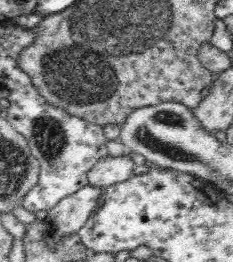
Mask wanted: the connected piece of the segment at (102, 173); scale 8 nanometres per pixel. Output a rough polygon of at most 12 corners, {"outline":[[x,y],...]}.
{"outline":[[127,152],[107,155],[89,170],[89,184],[105,187],[132,177]]}

